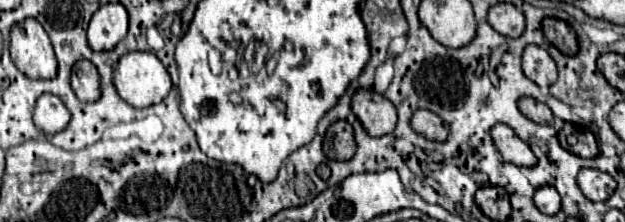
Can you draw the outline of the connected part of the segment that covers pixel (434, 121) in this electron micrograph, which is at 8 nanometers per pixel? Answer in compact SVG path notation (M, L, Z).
M419 109L413 113L411 127L419 135L423 135L425 139L431 139L431 141L445 141L449 135L449 127L441 121L441 117L427 109Z

